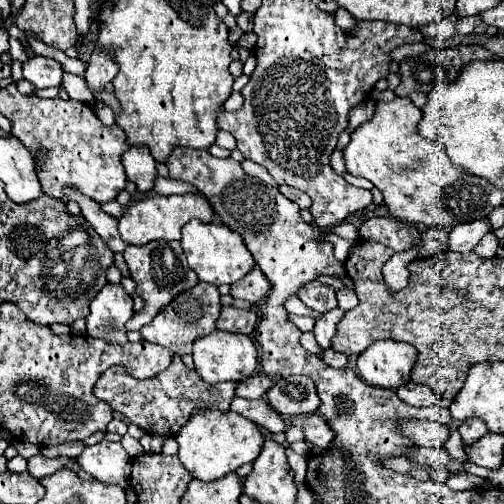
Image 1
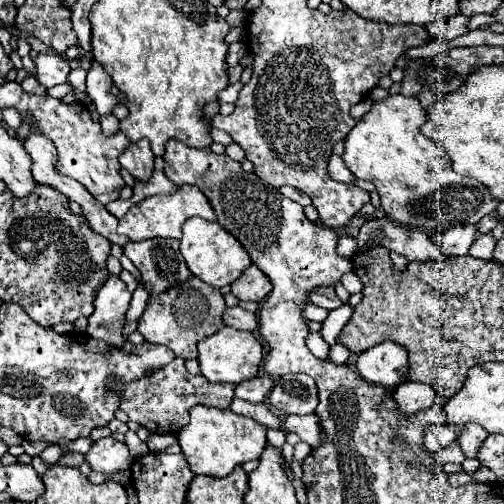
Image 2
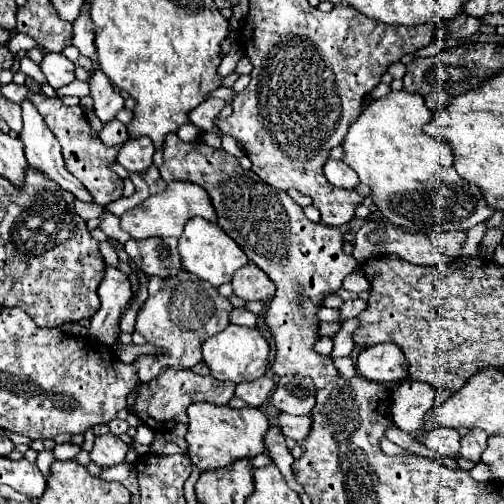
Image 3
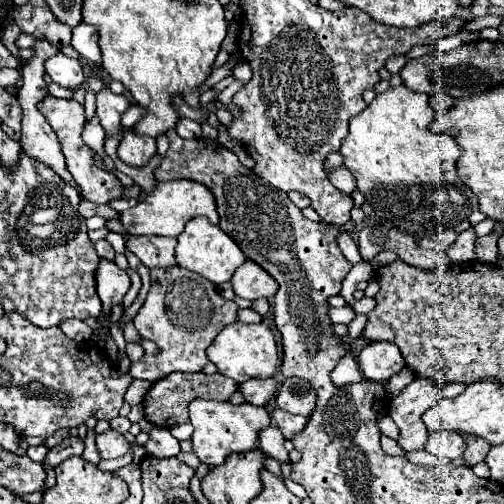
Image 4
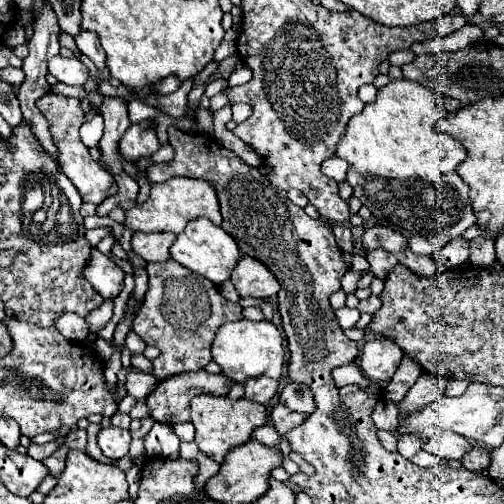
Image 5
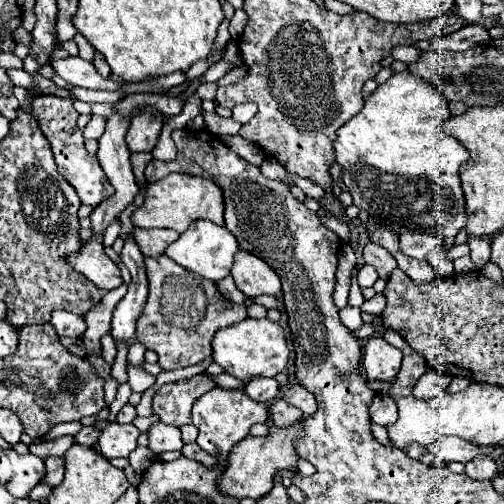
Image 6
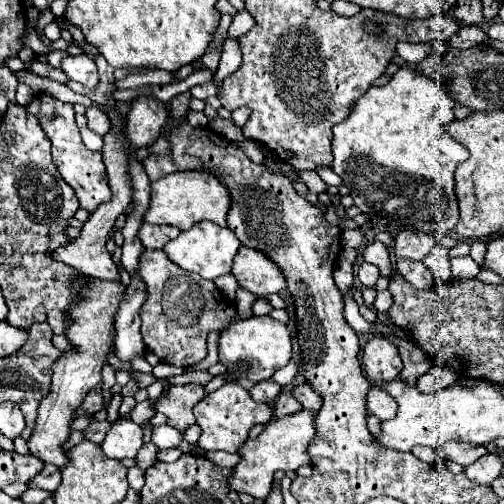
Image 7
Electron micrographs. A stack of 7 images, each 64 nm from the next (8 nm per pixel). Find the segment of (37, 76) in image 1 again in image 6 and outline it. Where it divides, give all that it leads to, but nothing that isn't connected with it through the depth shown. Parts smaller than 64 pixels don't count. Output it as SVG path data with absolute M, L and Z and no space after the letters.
M68 56L64 60L52 60L50 64L62 80L73 86L86 88L102 88L102 90L116 90L116 82L112 78L102 78L92 62L86 62L78 56Z

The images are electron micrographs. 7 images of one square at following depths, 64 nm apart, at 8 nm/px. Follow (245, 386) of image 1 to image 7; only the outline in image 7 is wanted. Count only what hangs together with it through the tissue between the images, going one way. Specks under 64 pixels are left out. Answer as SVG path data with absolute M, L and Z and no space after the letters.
M268 378L268 380L262 380L262 382L254 384L254 386L250 388L250 396L252 396L256 402L272 404L272 402L276 400L276 396L280 394L280 390L282 390L282 386L276 384L272 378Z

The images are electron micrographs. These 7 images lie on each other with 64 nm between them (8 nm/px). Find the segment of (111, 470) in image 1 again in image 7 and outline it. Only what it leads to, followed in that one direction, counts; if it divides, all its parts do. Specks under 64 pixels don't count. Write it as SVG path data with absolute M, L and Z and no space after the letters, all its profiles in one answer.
M120 420L112 424L112 430L106 434L104 442L100 444L102 452L108 458L134 458L138 448L142 446L142 428L132 424L132 420Z

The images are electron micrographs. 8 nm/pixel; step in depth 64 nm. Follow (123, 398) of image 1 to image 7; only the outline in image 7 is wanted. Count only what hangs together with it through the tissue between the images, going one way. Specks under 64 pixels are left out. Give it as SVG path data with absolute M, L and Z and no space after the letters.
M184 384L184 386L168 386L168 396L156 404L156 412L162 412L168 418L168 424L184 432L188 426L194 424L192 408L198 400L204 398L202 384Z

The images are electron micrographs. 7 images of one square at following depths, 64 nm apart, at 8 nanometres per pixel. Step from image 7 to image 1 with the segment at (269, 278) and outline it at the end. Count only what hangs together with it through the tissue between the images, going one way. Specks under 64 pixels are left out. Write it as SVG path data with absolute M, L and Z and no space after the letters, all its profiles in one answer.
M254 266L242 280L238 280L236 284L232 284L230 296L232 298L242 298L248 300L250 304L256 304L260 300L266 298L266 294L270 292L272 284L270 280L260 272L258 266Z

